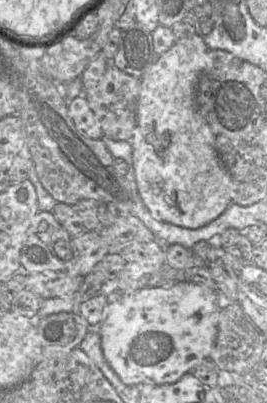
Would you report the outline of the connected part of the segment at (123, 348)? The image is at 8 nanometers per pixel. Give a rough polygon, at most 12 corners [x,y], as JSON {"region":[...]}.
{"region":[[192,281],[109,302],[104,358],[126,385],[209,358],[216,291]]}

